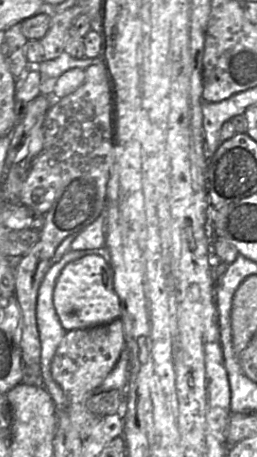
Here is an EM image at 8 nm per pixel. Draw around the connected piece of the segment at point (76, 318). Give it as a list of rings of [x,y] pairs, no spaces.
[[[100,254],[83,256],[64,266],[55,284],[53,305],[65,331],[110,323],[120,317],[121,307],[114,290],[113,271]]]

